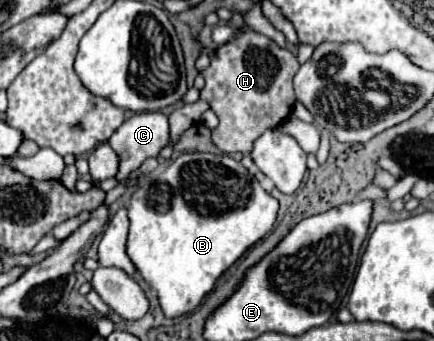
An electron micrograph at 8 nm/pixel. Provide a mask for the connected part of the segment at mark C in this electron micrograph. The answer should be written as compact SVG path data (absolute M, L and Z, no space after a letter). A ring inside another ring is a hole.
M137 112L127 118L115 134L109 138L111 148L119 154L119 174L125 178L129 172L137 170L145 158L157 156L167 144L169 124L167 116L161 112Z

